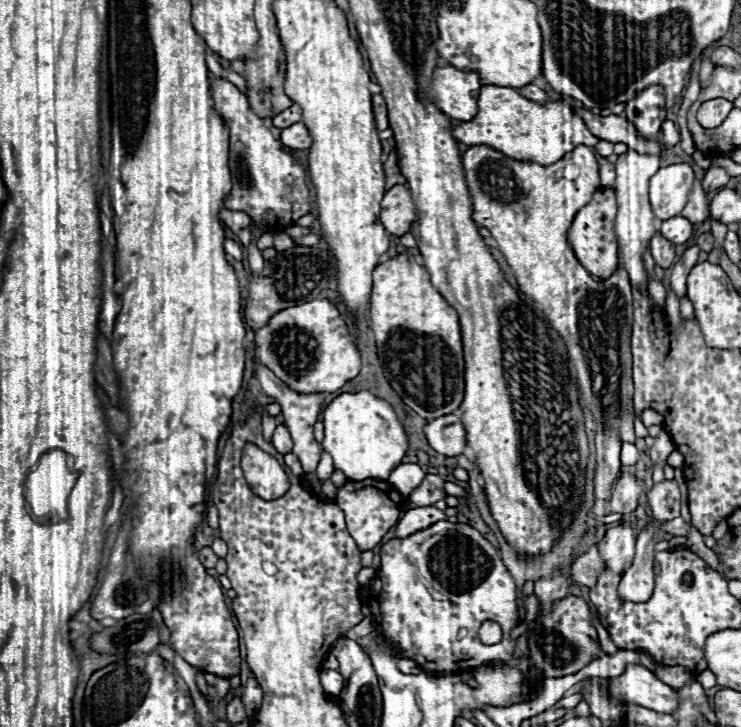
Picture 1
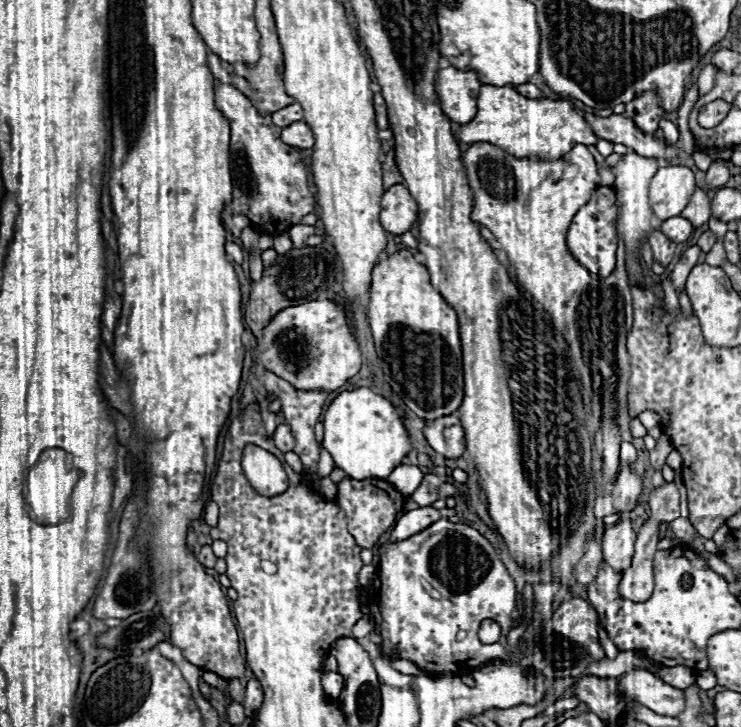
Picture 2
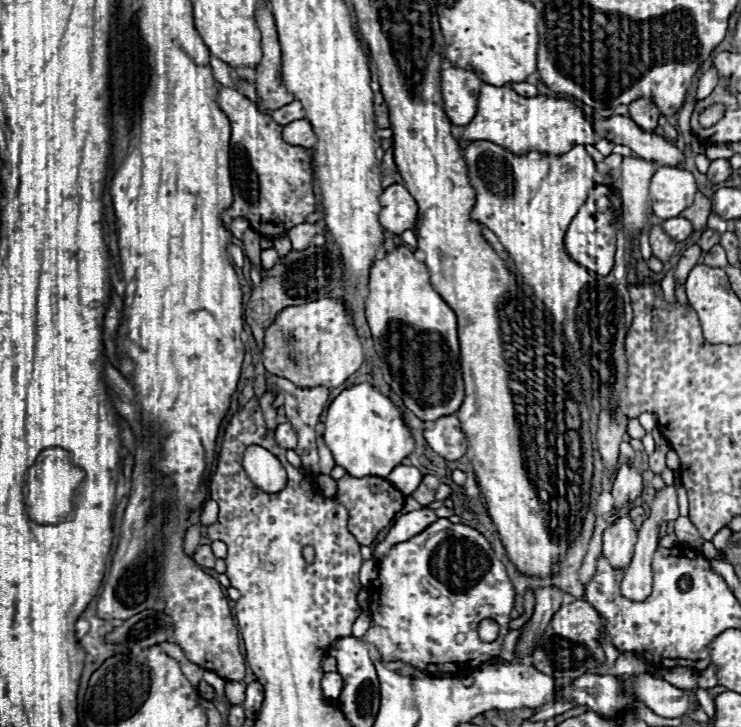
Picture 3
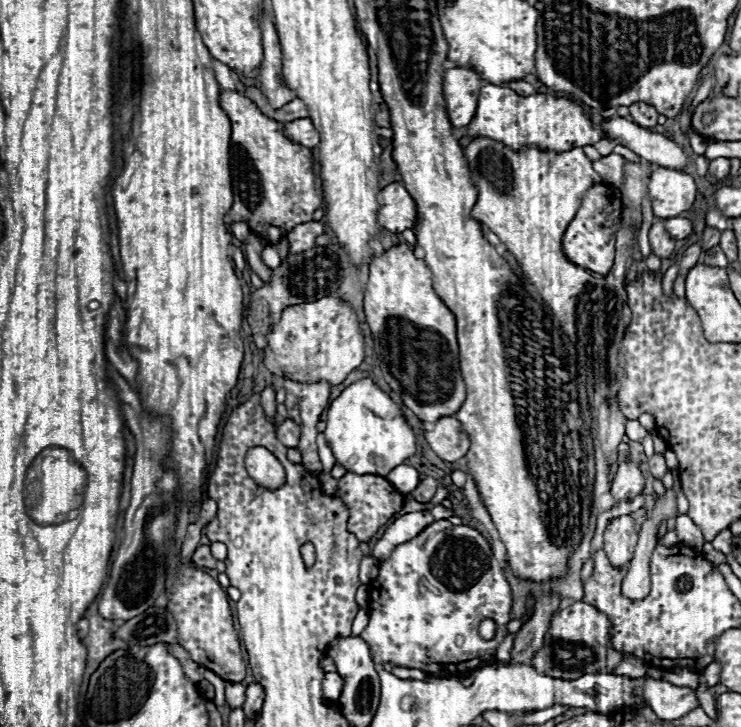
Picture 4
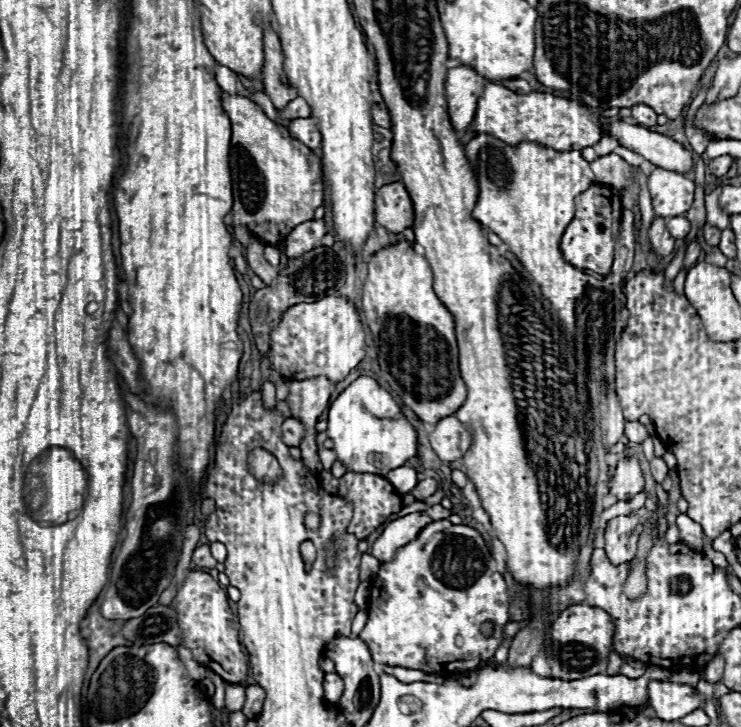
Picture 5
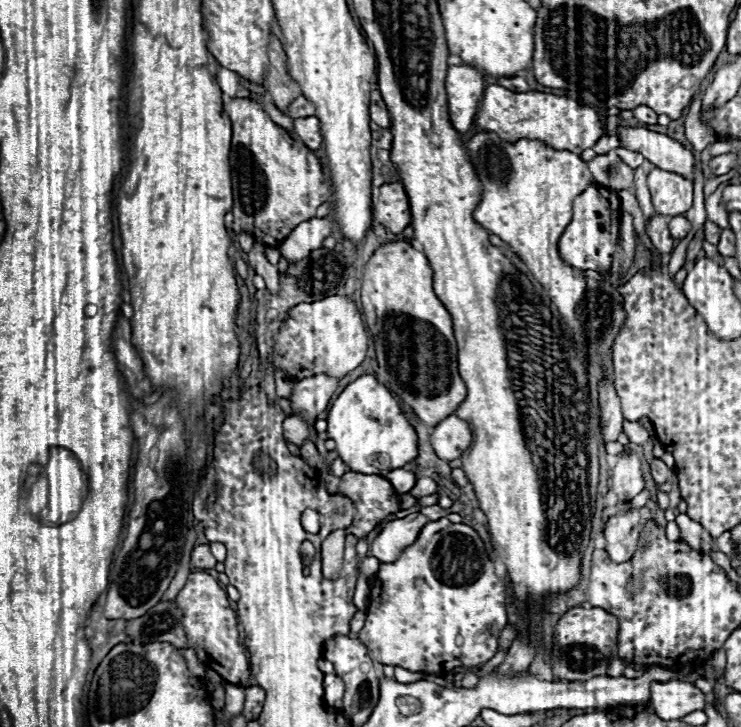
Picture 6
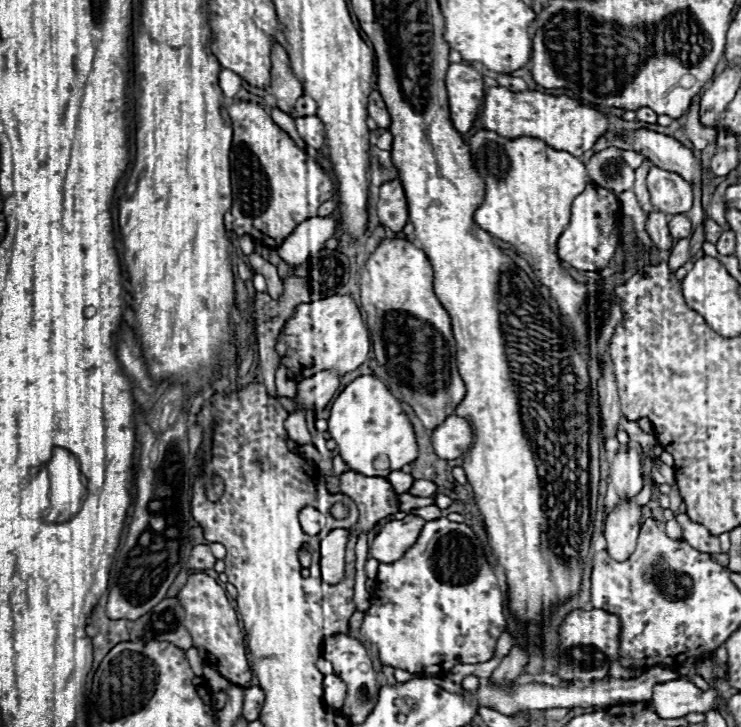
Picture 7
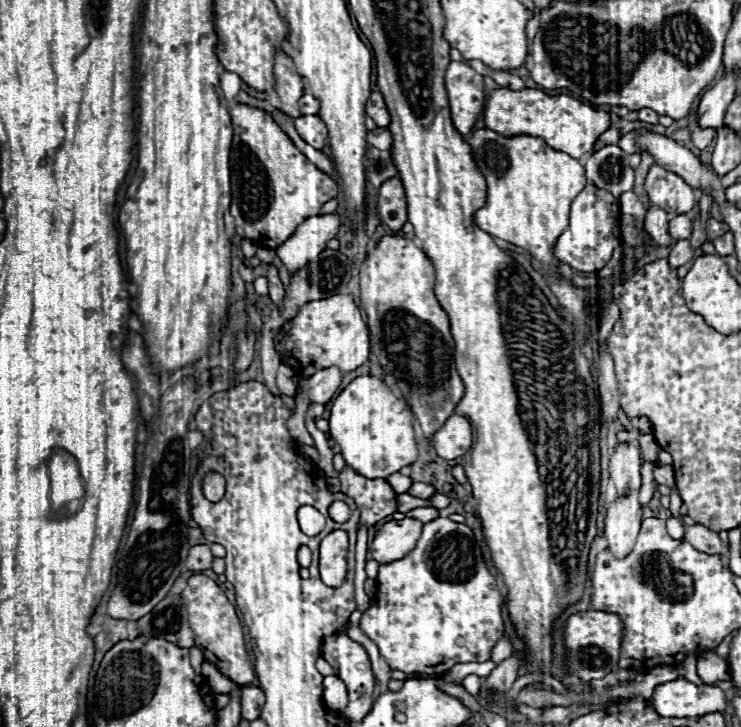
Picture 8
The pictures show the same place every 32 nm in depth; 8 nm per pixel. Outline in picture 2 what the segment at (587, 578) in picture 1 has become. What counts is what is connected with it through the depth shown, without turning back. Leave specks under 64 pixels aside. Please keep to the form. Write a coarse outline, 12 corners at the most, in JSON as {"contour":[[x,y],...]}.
{"contour":[[596,519],[594,539],[578,560],[574,576],[588,586],[602,564],[600,544],[606,526]]}

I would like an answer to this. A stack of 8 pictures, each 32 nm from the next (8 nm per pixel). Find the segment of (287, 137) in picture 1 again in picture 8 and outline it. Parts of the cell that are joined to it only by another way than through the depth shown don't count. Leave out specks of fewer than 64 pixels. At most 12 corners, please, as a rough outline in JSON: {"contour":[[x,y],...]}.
{"contour":[[318,116],[296,118],[306,144],[322,150],[328,130]]}

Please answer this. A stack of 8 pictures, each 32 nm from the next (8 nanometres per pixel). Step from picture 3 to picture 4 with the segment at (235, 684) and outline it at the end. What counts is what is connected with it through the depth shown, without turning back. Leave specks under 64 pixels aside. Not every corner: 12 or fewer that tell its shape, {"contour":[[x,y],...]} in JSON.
{"contour":[[227,682],[225,700],[230,708],[240,708],[246,686]]}

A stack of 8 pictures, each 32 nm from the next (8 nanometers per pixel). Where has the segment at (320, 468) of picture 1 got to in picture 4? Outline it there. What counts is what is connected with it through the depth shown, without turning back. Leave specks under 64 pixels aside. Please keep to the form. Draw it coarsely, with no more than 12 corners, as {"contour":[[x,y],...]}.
{"contour":[[316,438],[322,472],[329,473],[336,463],[326,439]]}

